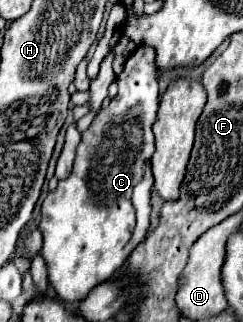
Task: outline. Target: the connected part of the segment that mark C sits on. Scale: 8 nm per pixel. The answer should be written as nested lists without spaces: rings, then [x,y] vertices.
[[[139,45],[125,63],[123,73],[117,77],[119,93],[111,99],[107,109],[101,109],[91,127],[81,133],[81,143],[77,147],[75,165],[67,179],[59,181],[57,189],[51,191],[41,207],[39,231],[43,233],[41,257],[47,263],[49,283],[55,289],[55,295],[65,305],[83,301],[93,287],[113,279],[131,251],[145,239],[149,229],[151,213],[151,155],[155,151],[151,125],[159,107],[159,87],[157,87],[157,69],[155,69],[155,49],[149,45]]]

